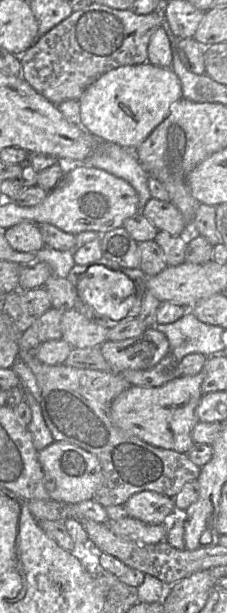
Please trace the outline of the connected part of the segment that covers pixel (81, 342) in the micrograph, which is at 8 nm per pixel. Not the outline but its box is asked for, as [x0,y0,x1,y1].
[62,308,108,348]

